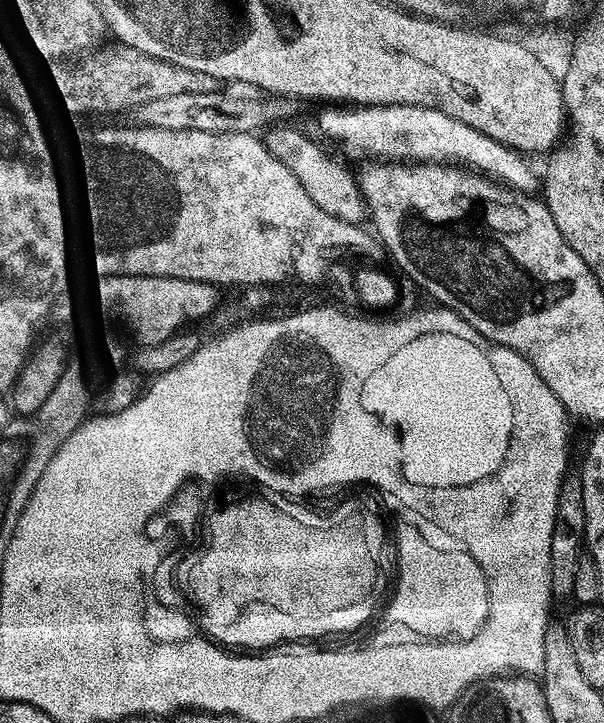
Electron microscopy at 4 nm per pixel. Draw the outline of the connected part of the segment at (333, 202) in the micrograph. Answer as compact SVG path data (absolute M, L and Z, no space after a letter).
M273 126L263 133L262 139L266 150L278 158L302 182L302 190L310 194L310 199L326 210L326 214L334 214L334 218L342 218L351 224L360 224L366 216L364 195L360 193L360 184L354 172L344 164L339 164L320 144L315 144L304 132L288 126Z

